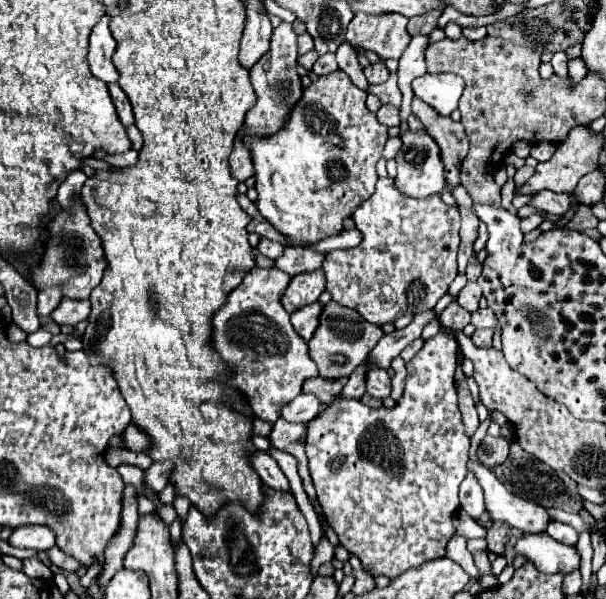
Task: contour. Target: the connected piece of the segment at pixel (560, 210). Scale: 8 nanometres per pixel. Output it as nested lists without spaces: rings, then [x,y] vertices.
[[[541,191],[525,207],[519,209],[519,217],[527,217],[529,215],[529,205],[535,207],[535,209],[543,209],[543,211],[547,211],[551,215],[563,217],[571,209],[571,195],[553,193],[553,191]]]

